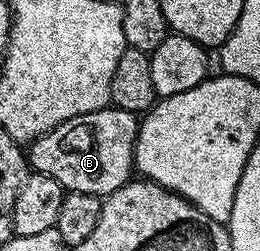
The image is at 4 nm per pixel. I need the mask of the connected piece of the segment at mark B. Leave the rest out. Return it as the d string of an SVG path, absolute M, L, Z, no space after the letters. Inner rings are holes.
M109 106L102 110L94 110L90 114L78 114L78 118L70 118L62 122L62 126L42 134L32 141L27 149L26 159L33 173L54 178L65 190L94 194L103 198L133 179L136 162L136 135L139 133L140 120L137 113Z

